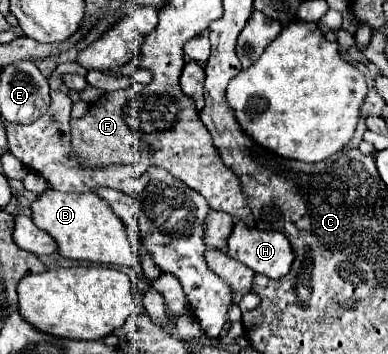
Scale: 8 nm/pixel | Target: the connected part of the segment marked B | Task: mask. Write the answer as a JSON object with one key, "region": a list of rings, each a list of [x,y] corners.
{"region":[[[47,189],[47,193],[39,195],[37,201],[31,205],[31,219],[33,223],[47,231],[59,245],[59,253],[69,259],[77,261],[91,261],[91,263],[105,263],[105,265],[119,265],[119,267],[133,267],[137,263],[137,253],[131,249],[127,239],[127,227],[123,227],[123,221],[109,211],[107,203],[101,203],[101,199],[95,193],[63,193],[55,189]]]}

